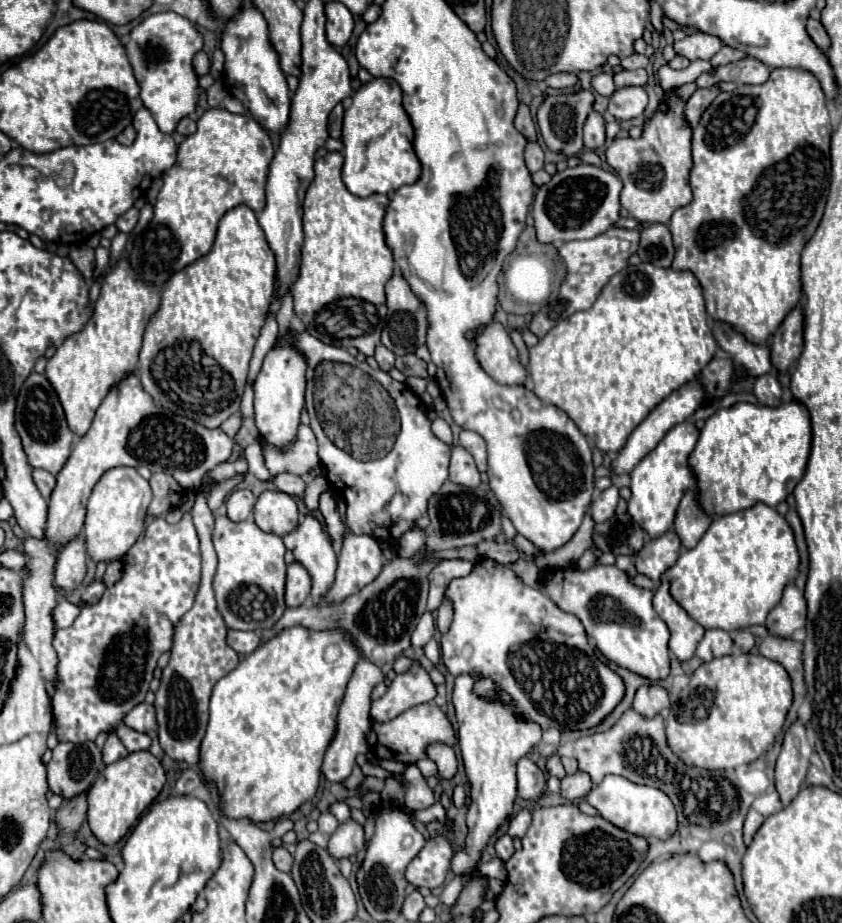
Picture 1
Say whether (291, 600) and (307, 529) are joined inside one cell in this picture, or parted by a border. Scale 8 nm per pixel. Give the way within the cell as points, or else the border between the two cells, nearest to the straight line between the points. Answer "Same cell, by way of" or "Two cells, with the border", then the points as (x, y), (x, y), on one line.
Two cells, with the border (296, 561), (300, 562), (312, 577), (310, 597)

